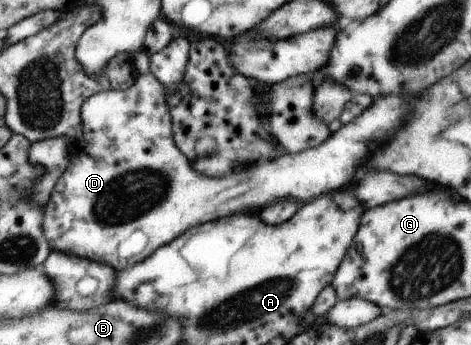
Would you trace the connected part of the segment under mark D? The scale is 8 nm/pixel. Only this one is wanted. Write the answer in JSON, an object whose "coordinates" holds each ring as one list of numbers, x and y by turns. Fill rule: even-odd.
{"coordinates":[[150,72,138,75,130,88,96,93,83,104,83,138,69,142,69,167,60,176,52,200,44,210,48,242,53,250,71,257,94,260,116,271,124,271,146,260,156,252,156,248,172,242,186,230,210,220,226,218,250,204,254,208,264,208,282,198,310,202,320,194,342,188,350,182,358,162,366,162,370,150,374,148,374,136,378,142,386,140,404,122,406,114,408,100,404,96,376,97,376,108,372,108,372,112,364,112,359,116,360,120,340,128,318,148,300,154,282,153,274,159,265,160,264,164,256,164,252,170,234,172,230,178,206,178,190,168,187,156,175,143,174,124,163,84]]}

